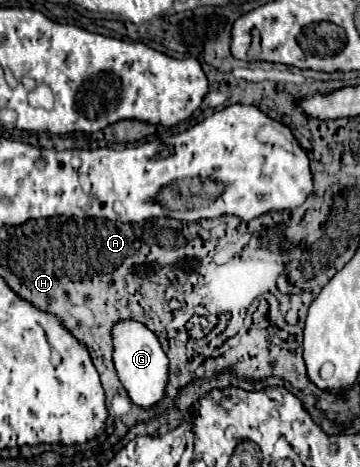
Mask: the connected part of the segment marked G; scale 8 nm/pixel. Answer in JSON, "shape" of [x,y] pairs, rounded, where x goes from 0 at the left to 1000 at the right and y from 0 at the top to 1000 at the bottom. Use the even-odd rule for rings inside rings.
{"shape":[[[331,687],[314,700],[314,734],[319,734],[319,790],[331,799],[331,812],[358,842],[364,859],[392,872],[414,876],[414,837],[458,837],[469,820],[469,769],[458,752],[447,747],[436,722],[381,687]]]}

